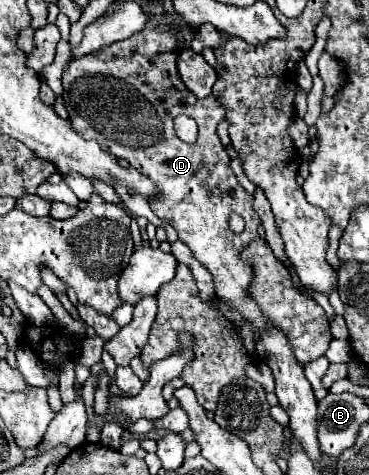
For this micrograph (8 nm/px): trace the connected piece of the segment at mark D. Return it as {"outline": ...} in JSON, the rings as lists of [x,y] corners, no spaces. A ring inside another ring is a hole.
{"outline":[[[149,18],[141,34],[71,60],[63,72],[63,102],[71,126],[81,138],[99,142],[105,152],[127,160],[131,168],[145,174],[155,184],[157,196],[149,198],[151,210],[177,230],[179,240],[187,244],[193,256],[211,272],[215,296],[257,328],[255,350],[273,372],[275,394],[291,418],[289,430],[297,436],[309,458],[317,458],[321,450],[315,434],[317,400],[313,388],[305,378],[303,366],[297,362],[287,336],[263,316],[259,304],[249,296],[253,266],[249,260],[241,258],[241,252],[257,238],[261,220],[253,210],[253,196],[237,182],[229,166],[229,154],[217,138],[215,128],[225,118],[223,106],[213,94],[203,100],[195,98],[179,78],[179,54],[161,50],[179,50],[175,30],[167,28],[165,22],[155,26],[153,18]],[[179,114],[187,114],[197,122],[199,136],[195,144],[177,138],[173,120]],[[231,212],[237,212],[245,220],[245,230],[241,234],[235,234],[229,228]]]}

